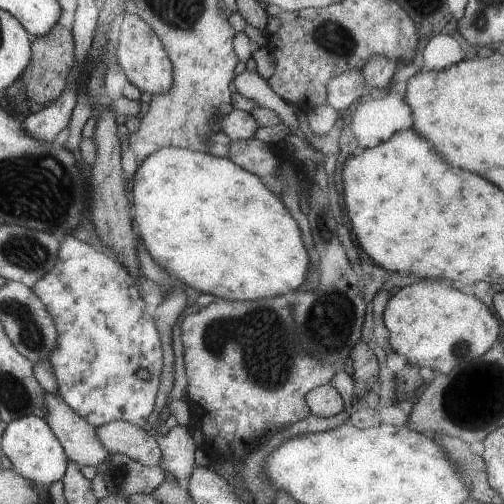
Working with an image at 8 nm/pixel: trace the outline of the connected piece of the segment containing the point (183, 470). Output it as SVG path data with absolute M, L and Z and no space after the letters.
M178 424L169 430L163 430L161 438L157 440L162 454L161 468L182 484L195 466L193 452L196 444L191 436L186 426Z

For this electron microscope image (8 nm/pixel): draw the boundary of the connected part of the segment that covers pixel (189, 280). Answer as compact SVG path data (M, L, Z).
M161 147L148 154L131 175L129 201L131 204L131 224L133 230L149 256L171 277L178 279L189 292L208 293L228 301L255 301L283 295L301 288L307 274L307 253L301 243L301 234L295 220L281 202L280 196L269 191L259 182L259 177L235 166L227 157L216 157L209 153L193 152L179 147Z

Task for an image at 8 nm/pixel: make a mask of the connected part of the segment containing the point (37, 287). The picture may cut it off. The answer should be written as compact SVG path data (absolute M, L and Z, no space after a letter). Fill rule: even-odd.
M65 234L52 269L30 289L43 303L58 334L48 358L56 380L57 396L92 427L109 421L127 421L142 428L155 410L162 369L161 345L153 319L145 312L144 300L128 270L107 252Z

